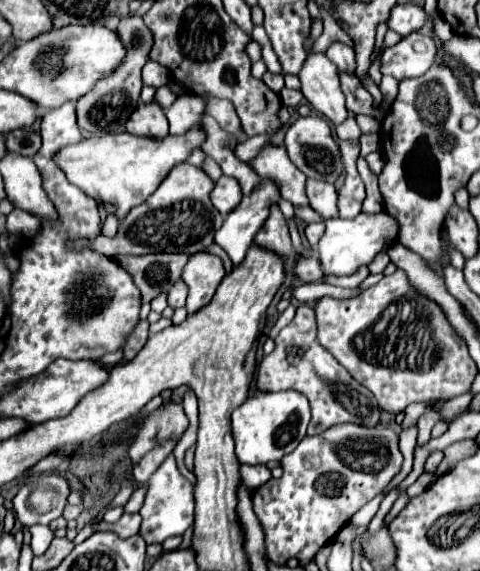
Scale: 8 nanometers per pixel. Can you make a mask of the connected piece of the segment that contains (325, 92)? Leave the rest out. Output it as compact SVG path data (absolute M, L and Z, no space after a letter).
M307 55L299 79L301 93L307 97L315 111L329 117L335 125L347 119L349 113L339 83L339 71L325 55Z

